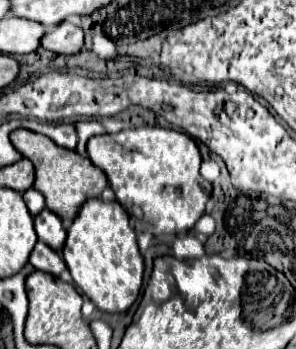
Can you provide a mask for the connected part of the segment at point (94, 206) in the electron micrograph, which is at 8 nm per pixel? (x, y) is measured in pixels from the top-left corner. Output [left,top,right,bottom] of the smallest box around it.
[62,188,144,312]

